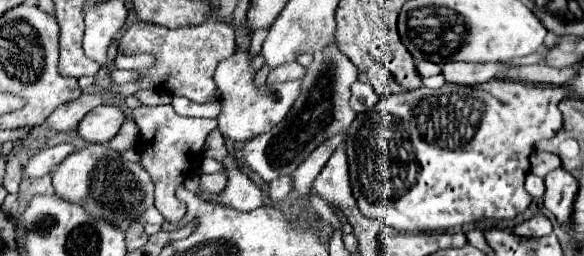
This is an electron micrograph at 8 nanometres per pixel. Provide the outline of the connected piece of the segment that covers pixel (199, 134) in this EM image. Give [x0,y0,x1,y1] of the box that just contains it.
[132,105,216,223]

